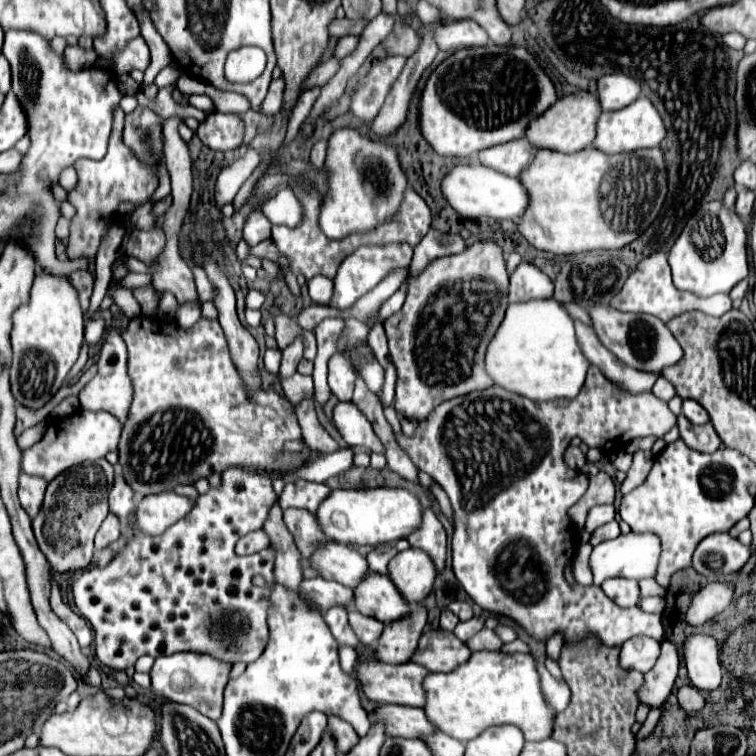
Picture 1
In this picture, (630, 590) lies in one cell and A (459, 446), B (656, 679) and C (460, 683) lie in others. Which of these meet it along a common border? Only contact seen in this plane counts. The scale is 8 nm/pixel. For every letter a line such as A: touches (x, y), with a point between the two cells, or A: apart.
A: touches (612, 600)
B: apart
C: apart

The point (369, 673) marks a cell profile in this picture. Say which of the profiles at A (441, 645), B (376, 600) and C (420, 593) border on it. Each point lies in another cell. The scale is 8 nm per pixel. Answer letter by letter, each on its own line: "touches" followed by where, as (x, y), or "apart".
A: touches (421, 665)
B: apart
C: apart

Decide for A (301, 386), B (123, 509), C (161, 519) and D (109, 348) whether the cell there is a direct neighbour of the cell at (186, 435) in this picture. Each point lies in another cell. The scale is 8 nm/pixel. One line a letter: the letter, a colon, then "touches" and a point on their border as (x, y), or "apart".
A: touches (289, 401)
B: touches (127, 483)
C: touches (156, 493)
D: touches (127, 370)

